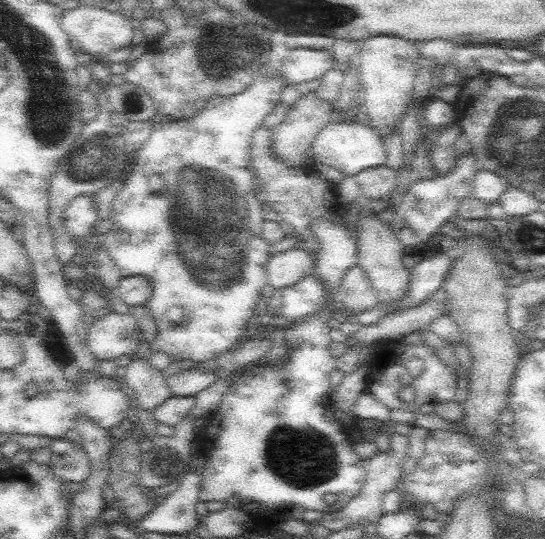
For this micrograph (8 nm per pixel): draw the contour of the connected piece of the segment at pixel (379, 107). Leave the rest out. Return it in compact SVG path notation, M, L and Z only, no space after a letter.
M377 35L365 39L357 55L361 59L359 71L361 71L361 85L365 91L363 111L369 117L369 127L373 127L373 131L381 139L385 139L387 135L395 135L397 133L395 125L399 125L403 113L407 111L407 105L413 99L413 81L419 69L427 67L427 63L423 61L415 43L391 35Z

